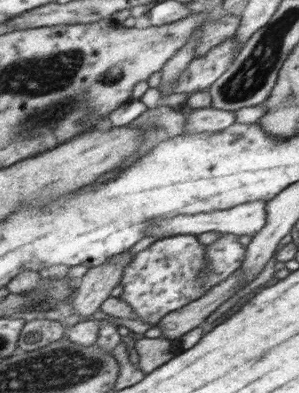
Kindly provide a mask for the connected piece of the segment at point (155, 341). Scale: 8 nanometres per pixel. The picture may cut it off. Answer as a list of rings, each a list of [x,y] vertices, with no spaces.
[[[145,336],[143,339],[135,341],[135,349],[139,354],[139,367],[145,375],[155,372],[157,368],[169,362],[177,356],[177,352],[173,350],[171,339],[149,338]]]

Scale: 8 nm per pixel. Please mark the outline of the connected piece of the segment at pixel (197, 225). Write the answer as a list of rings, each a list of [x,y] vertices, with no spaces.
[[[262,200],[240,204],[229,210],[199,213],[197,216],[175,216],[175,220],[163,220],[149,232],[155,238],[206,232],[254,237],[267,226],[267,203]]]

